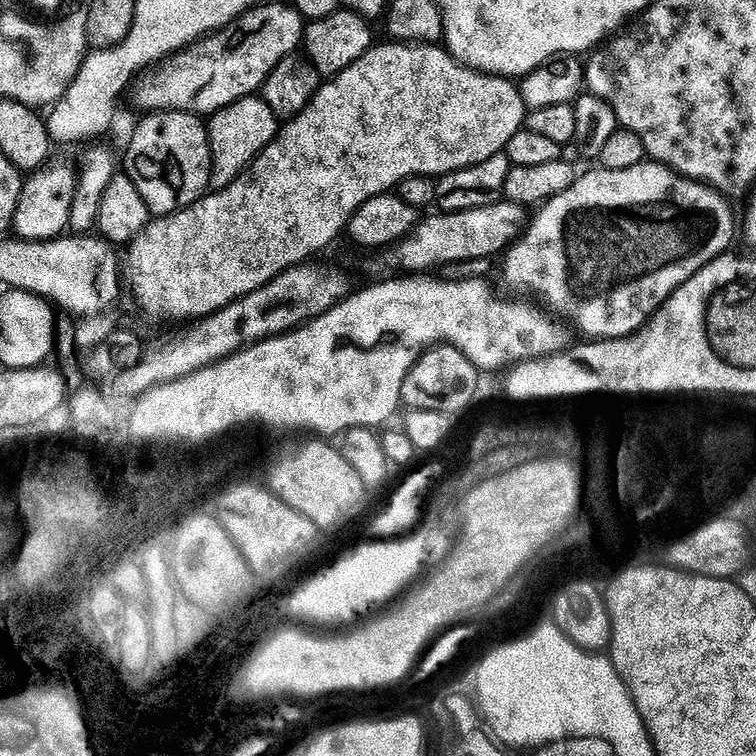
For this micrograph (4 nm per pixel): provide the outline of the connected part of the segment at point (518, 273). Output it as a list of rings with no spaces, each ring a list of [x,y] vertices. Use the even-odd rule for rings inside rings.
[[[645,162],[630,166],[630,170],[610,170],[603,166],[597,169],[597,172],[588,172],[585,176],[584,173],[577,175],[576,184],[570,186],[570,190],[558,194],[543,205],[535,213],[537,216],[533,220],[531,217],[520,239],[507,249],[503,257],[504,280],[524,292],[537,292],[554,311],[562,314],[580,333],[586,335],[583,337],[590,340],[619,340],[641,331],[651,317],[659,312],[661,306],[694,276],[697,268],[703,268],[711,260],[718,259],[731,249],[728,247],[732,244],[732,235],[738,232],[738,220],[736,224],[735,218],[732,217],[732,208],[728,205],[731,203],[720,192],[715,192],[707,184],[699,184],[697,180],[687,180],[664,164]]]

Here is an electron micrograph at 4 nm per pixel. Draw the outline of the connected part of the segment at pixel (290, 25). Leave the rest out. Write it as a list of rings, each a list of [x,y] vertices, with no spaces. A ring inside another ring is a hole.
[[[291,3],[267,4],[244,13],[242,19],[227,30],[197,40],[141,75],[134,84],[141,113],[190,112],[208,118],[234,102],[257,95],[278,62],[303,45],[306,27],[303,14]]]

